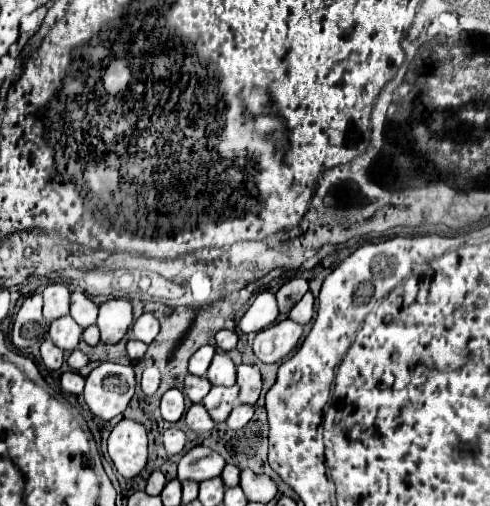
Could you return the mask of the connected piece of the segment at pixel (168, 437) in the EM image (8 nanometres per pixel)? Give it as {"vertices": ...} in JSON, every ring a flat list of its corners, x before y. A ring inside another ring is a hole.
{"vertices":[[171,427,171,429,167,429,163,433,163,443,165,443,165,451,167,451,169,457,179,455,183,451,183,447,185,447,185,441,187,441,187,437,185,437,185,433,181,429]]}

